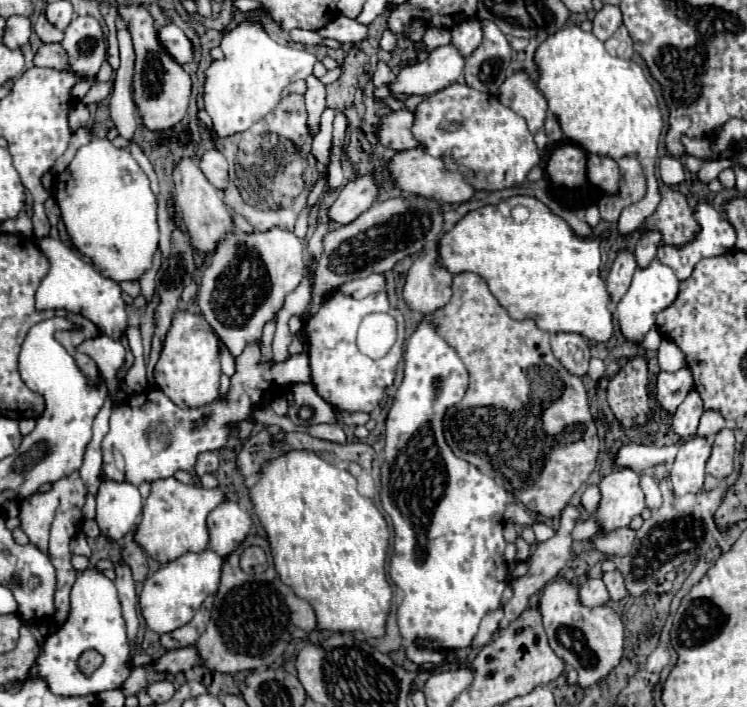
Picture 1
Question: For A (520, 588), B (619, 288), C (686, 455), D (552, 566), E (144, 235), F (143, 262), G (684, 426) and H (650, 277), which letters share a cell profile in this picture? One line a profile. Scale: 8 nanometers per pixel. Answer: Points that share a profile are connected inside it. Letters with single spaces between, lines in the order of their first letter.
A D
B
C
E F
G
H

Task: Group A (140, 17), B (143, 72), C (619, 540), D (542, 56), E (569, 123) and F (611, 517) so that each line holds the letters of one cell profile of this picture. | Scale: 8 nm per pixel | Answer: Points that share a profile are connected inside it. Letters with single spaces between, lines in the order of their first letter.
A B
C
D E
F

